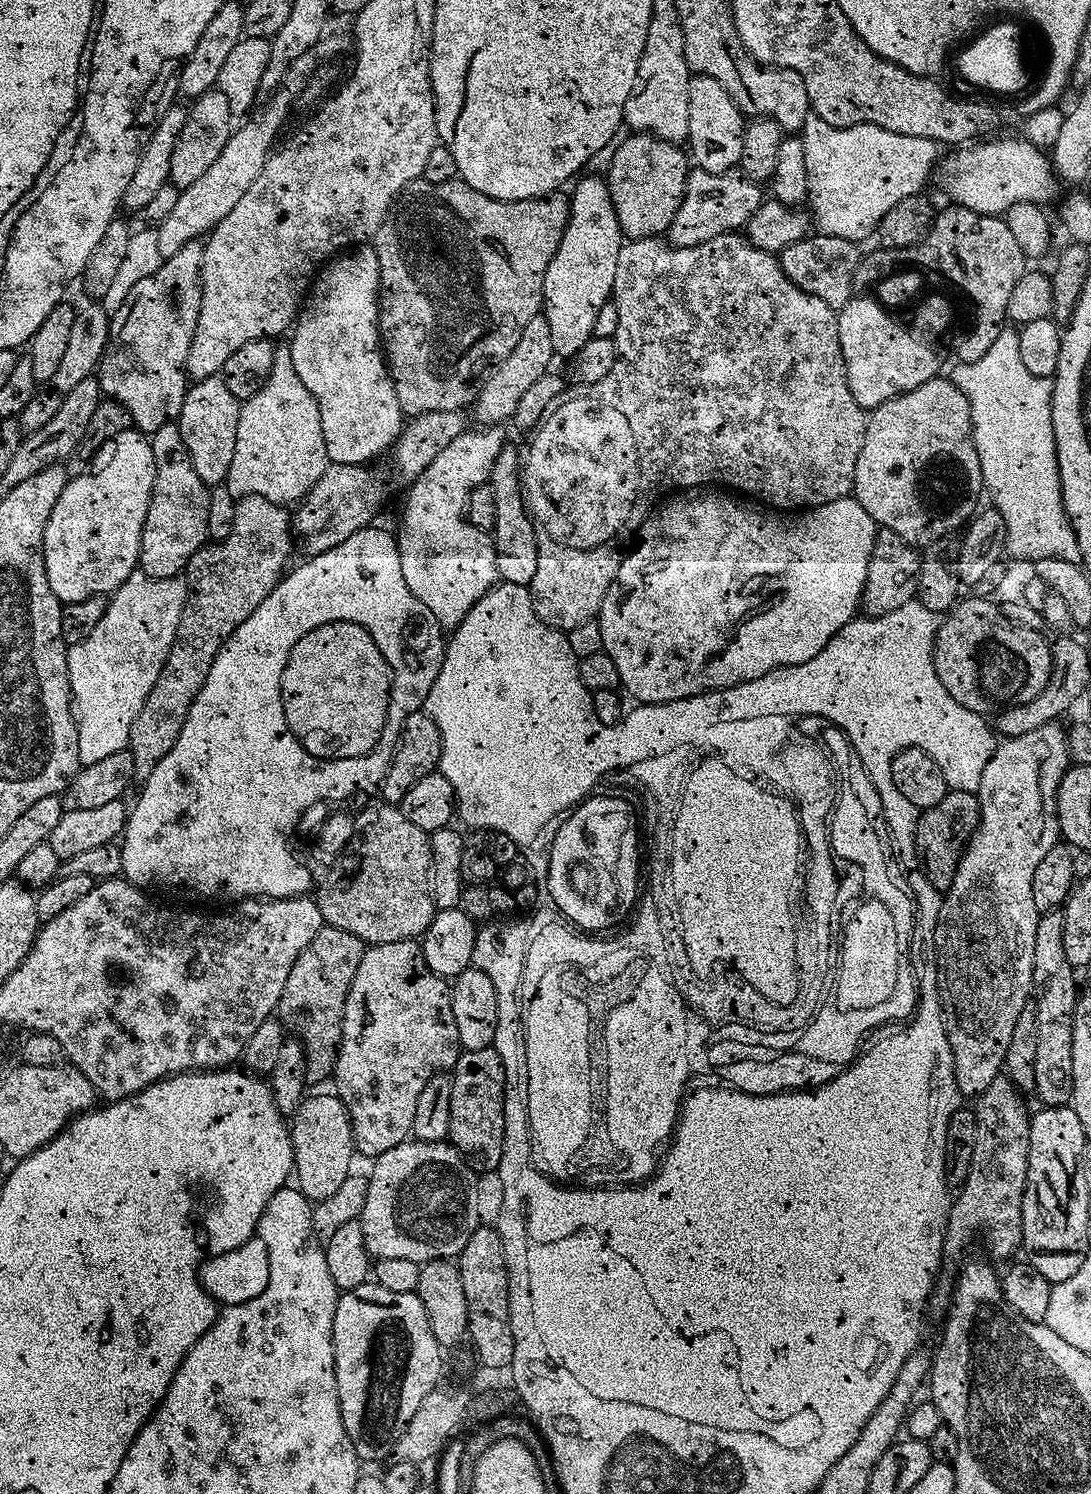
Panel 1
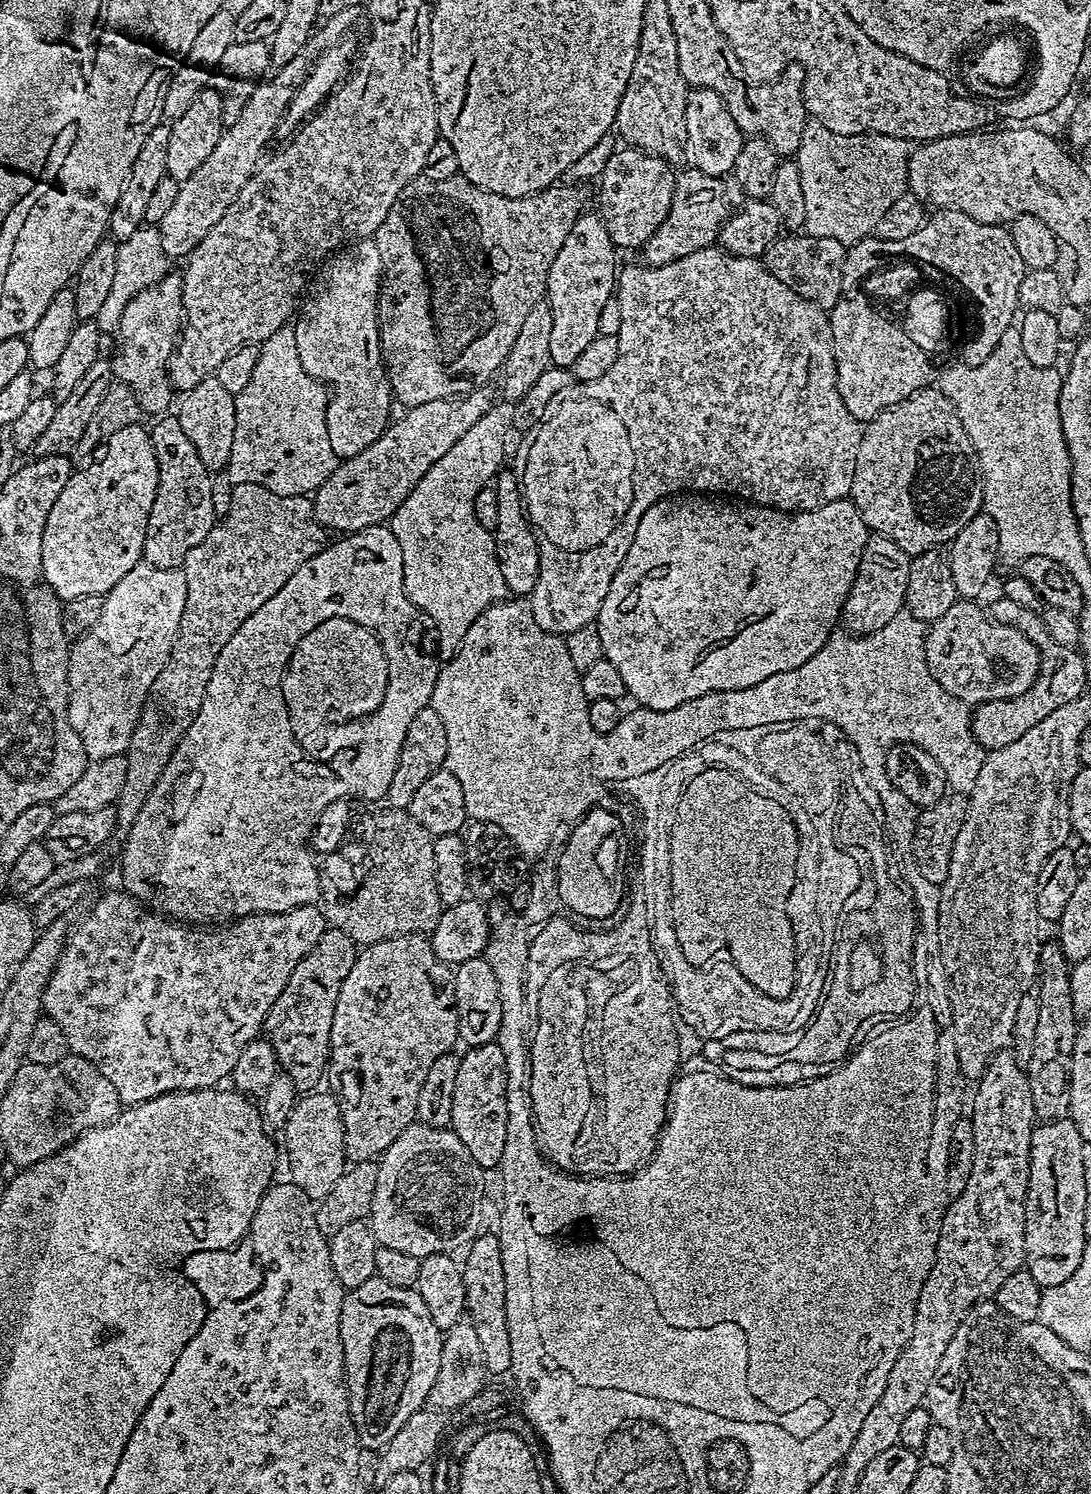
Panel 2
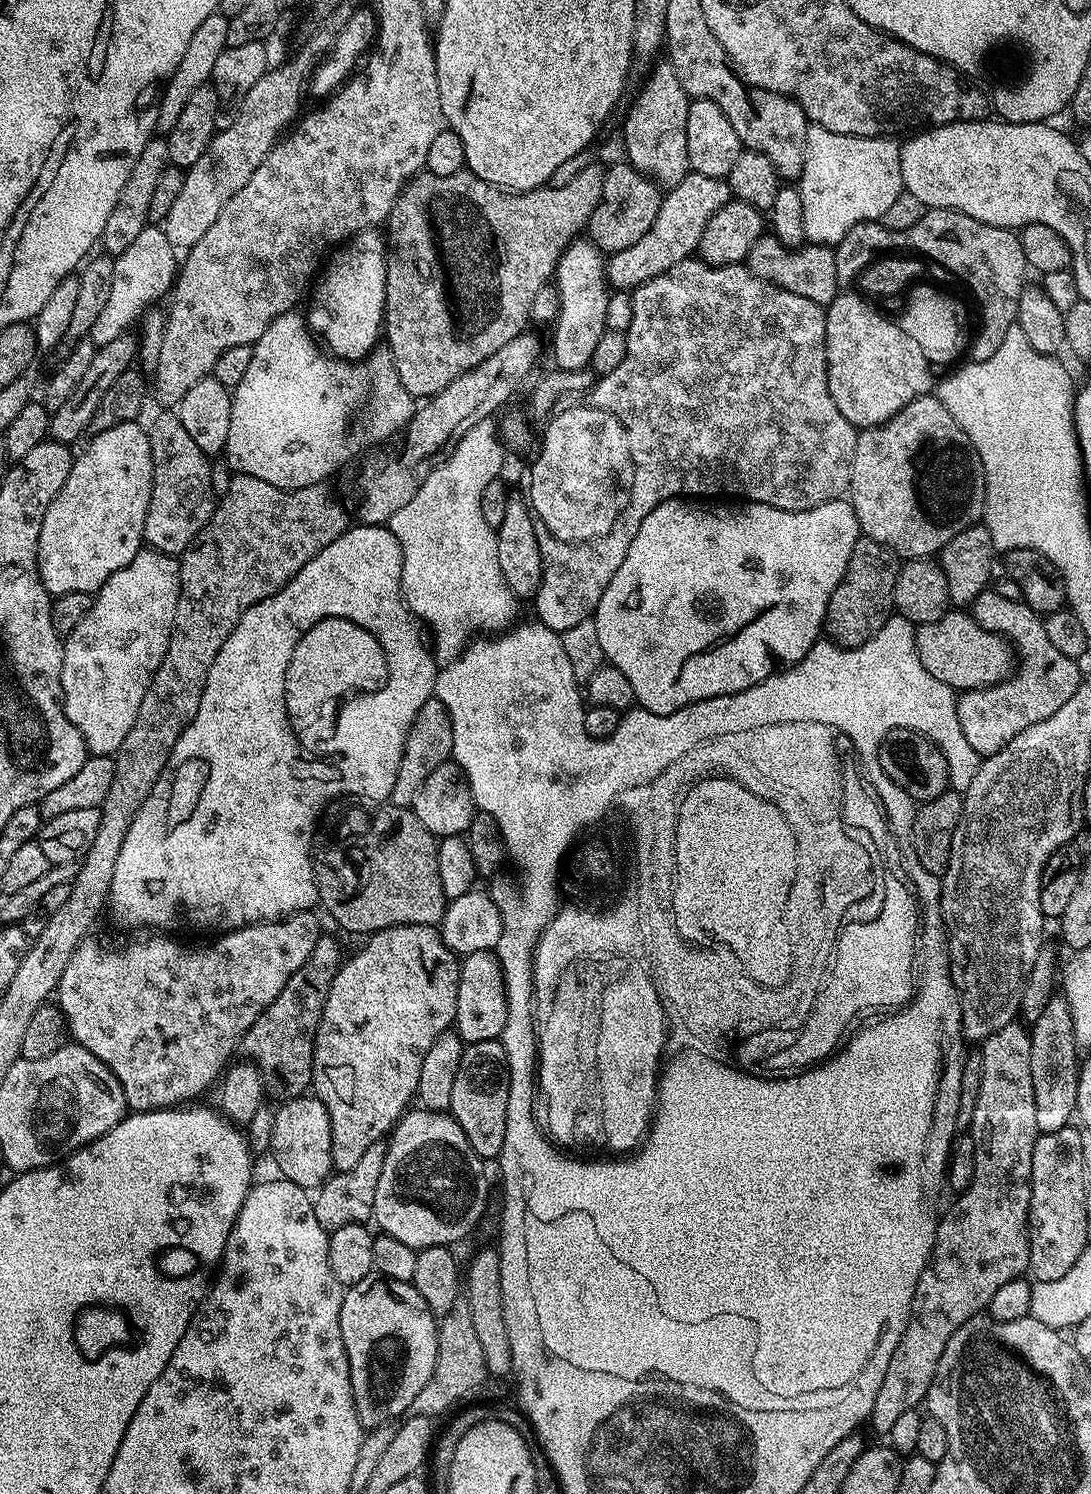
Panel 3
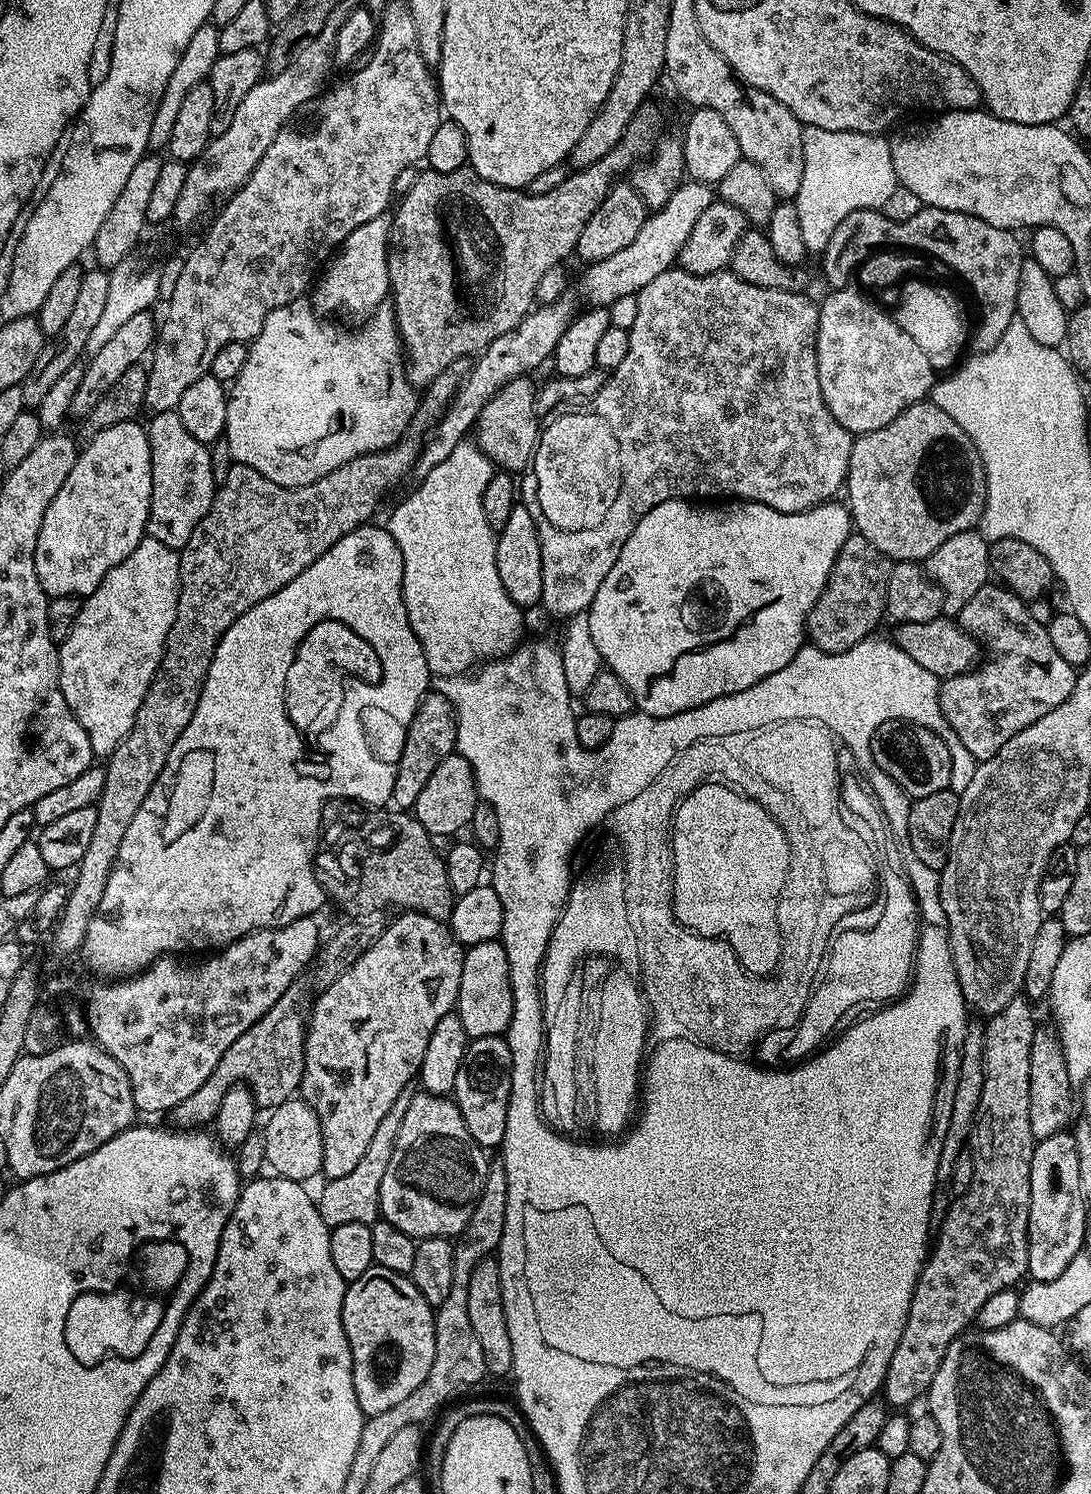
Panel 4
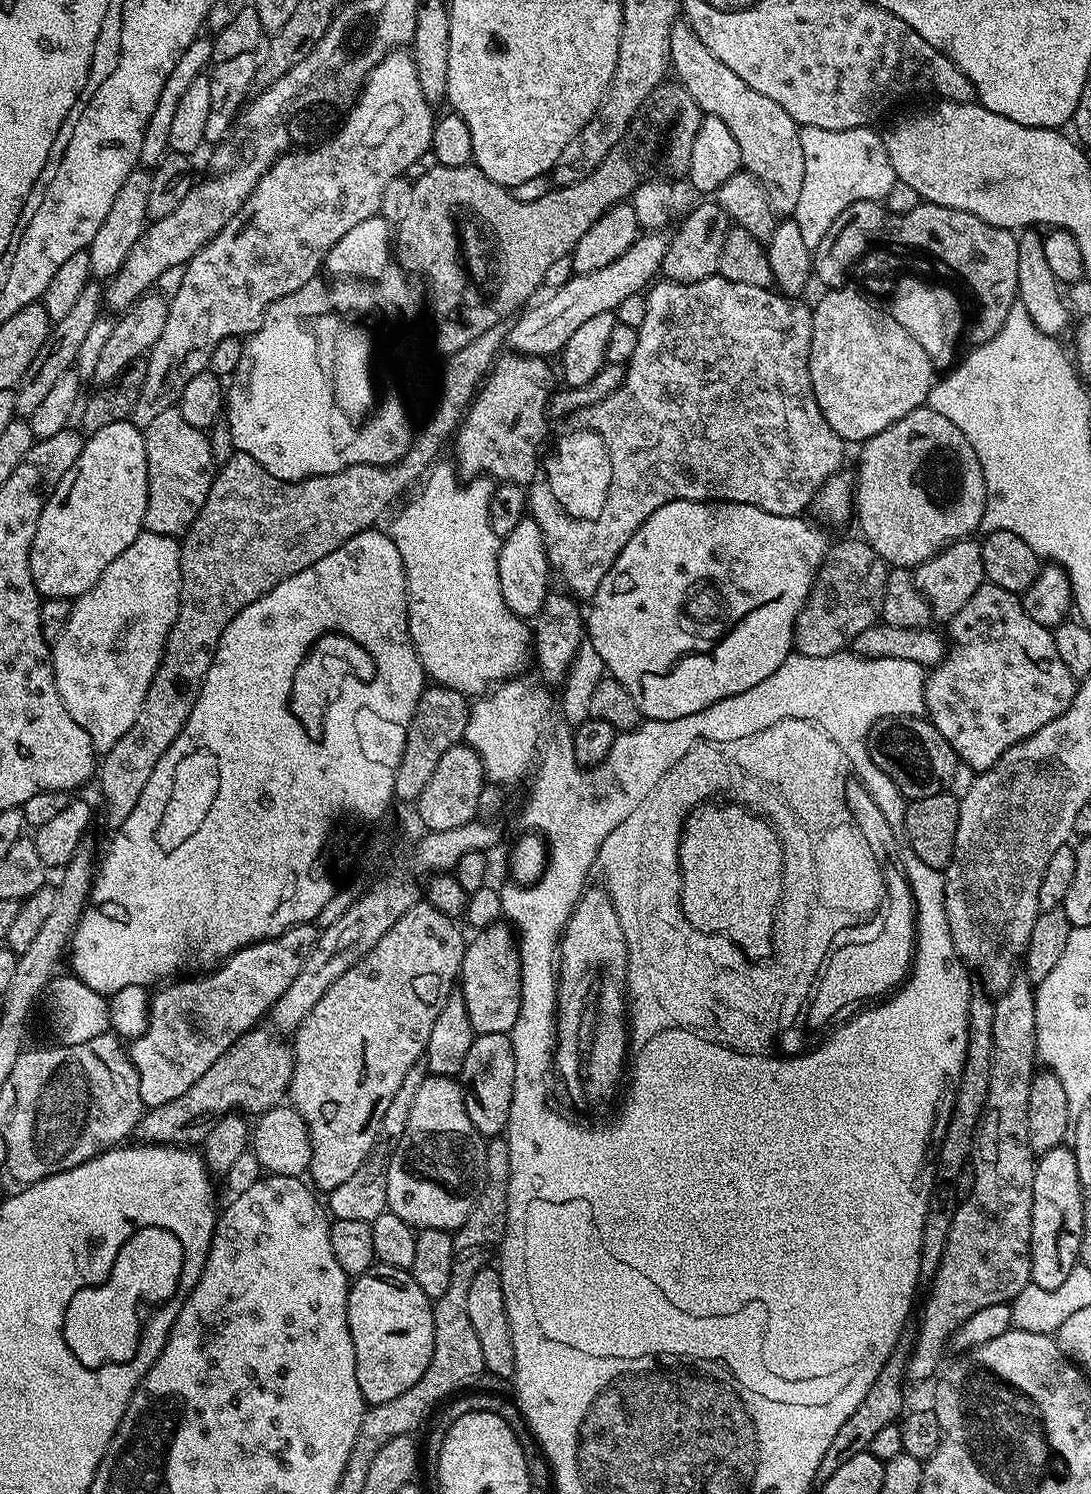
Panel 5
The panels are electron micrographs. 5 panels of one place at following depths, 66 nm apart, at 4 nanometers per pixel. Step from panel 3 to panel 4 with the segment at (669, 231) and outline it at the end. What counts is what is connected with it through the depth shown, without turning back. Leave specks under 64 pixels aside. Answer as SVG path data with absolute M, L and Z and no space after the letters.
M694 179L681 183L674 194L670 194L668 201L649 215L630 246L622 246L622 250L610 254L610 258L597 260L588 266L590 268L580 286L588 295L587 303L592 306L607 306L618 298L635 296L650 282L654 282L658 274L673 267L679 261L682 246L686 246L686 242L692 237L692 231L698 226L698 218L702 218L702 214L706 214L713 203L713 185Z

